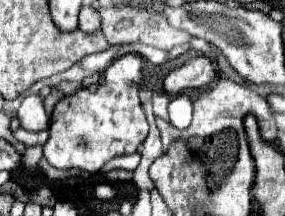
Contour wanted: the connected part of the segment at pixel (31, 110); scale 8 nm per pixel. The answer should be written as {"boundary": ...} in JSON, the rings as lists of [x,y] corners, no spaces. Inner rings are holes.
{"boundary":[[[38,93],[26,95],[20,109],[18,109],[18,119],[26,131],[46,131],[50,127],[50,117],[44,111],[42,97]]]}

